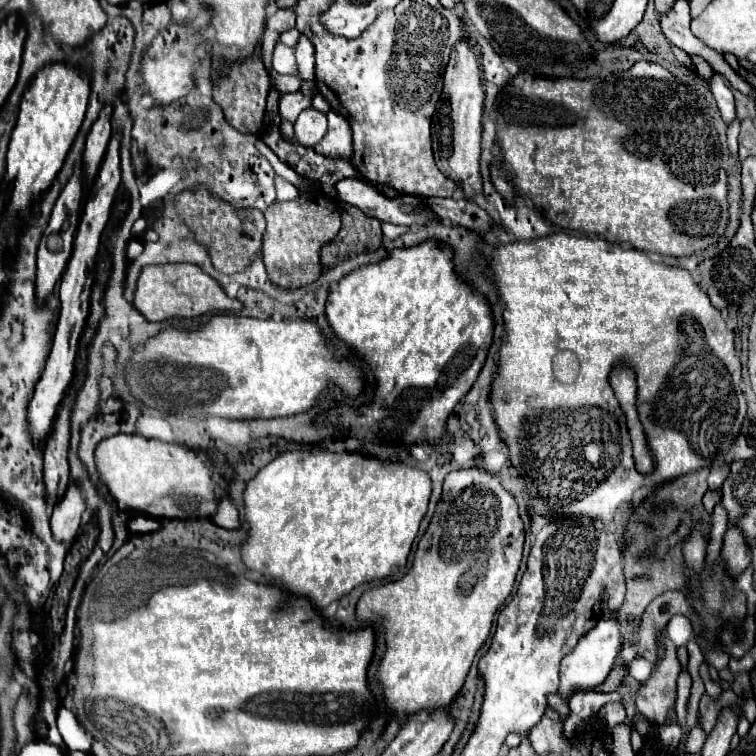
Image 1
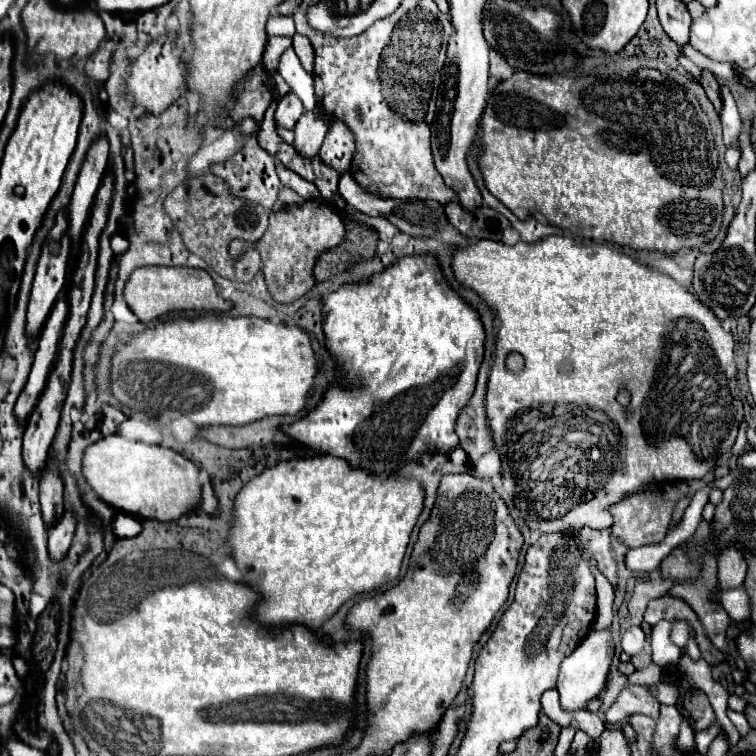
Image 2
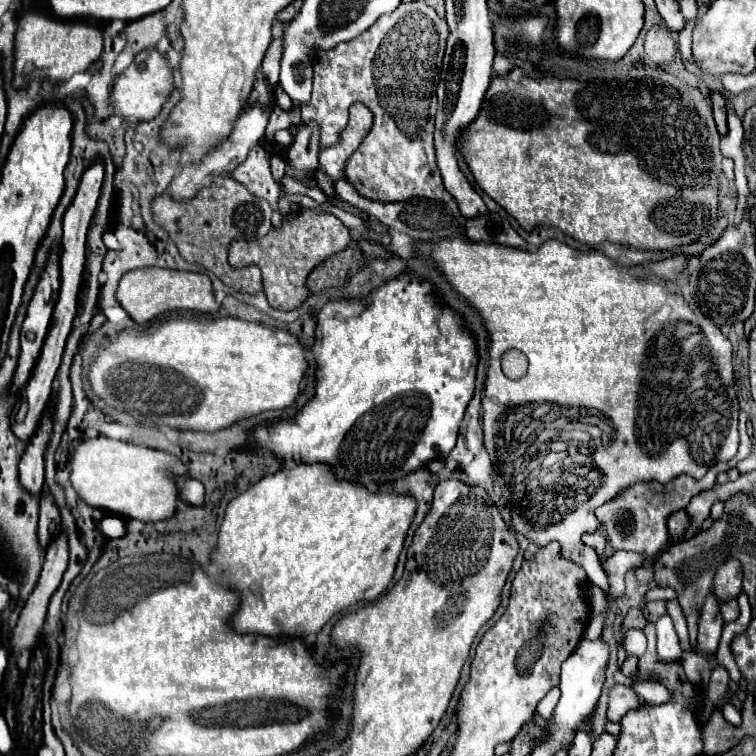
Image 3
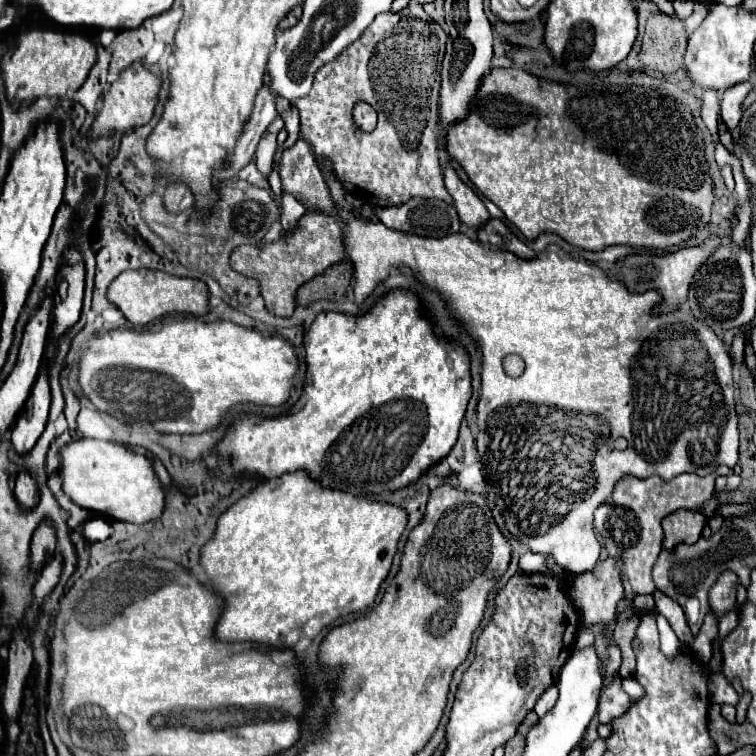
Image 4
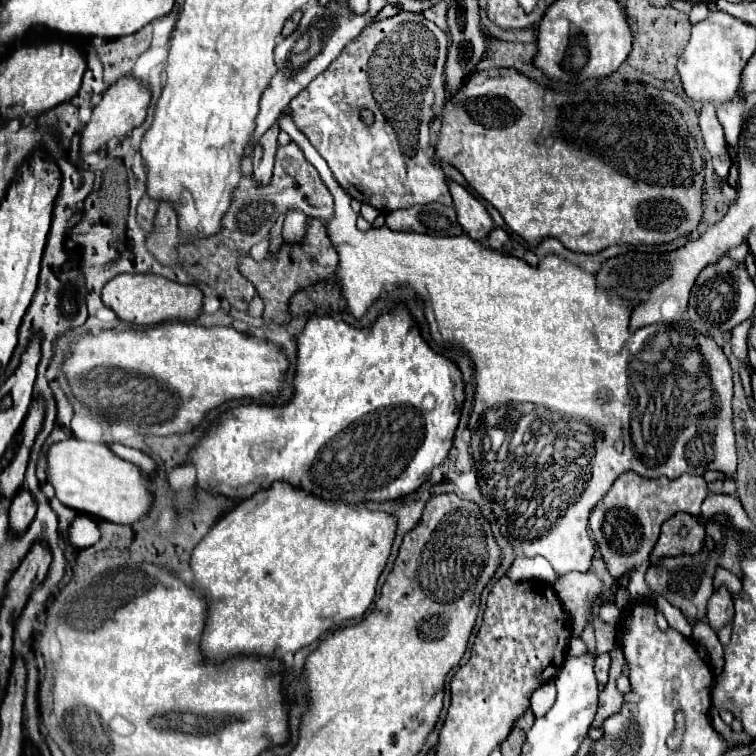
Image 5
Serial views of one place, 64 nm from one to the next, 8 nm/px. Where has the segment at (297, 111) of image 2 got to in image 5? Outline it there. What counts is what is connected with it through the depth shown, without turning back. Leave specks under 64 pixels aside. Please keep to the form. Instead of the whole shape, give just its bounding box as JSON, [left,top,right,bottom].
[252,124,280,186]

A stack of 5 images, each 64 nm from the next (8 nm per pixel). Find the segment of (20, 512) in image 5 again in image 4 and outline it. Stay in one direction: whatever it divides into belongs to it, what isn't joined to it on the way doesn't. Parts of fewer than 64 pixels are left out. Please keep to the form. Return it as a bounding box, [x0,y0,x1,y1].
[16,470,40,508]

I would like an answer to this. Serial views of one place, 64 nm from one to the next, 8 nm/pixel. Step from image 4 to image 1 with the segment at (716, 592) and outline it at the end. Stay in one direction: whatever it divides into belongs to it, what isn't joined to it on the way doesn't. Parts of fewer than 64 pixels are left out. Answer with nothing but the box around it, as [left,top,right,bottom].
[722,526,752,576]

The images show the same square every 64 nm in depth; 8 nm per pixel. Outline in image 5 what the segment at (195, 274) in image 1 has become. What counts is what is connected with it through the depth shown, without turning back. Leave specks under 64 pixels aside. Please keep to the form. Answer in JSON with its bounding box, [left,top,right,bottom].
[102,274,202,326]

